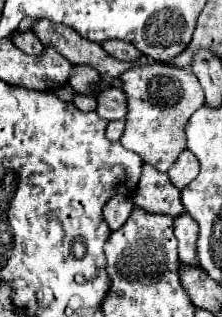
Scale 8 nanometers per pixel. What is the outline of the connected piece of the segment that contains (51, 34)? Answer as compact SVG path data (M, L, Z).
M41 19L33 27L33 33L41 39L43 45L51 45L59 53L63 53L73 65L95 67L101 77L99 81L101 89L111 87L113 79L121 77L129 67L149 63L149 57L145 55L141 55L137 63L121 63L119 59L111 59L111 55L107 55L99 43L83 39L75 29L63 27L63 23L51 23L51 19Z

